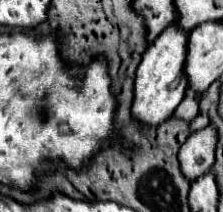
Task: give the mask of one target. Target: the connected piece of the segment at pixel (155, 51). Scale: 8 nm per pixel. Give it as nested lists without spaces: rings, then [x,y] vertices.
[[[173,24],[173,26],[167,26],[143,54],[143,60],[137,68],[135,98],[133,98],[133,108],[131,108],[137,120],[157,126],[165,122],[183,100],[185,88],[187,88],[187,76],[183,68],[185,56],[187,56],[187,42],[189,42],[189,34],[181,26]]]

